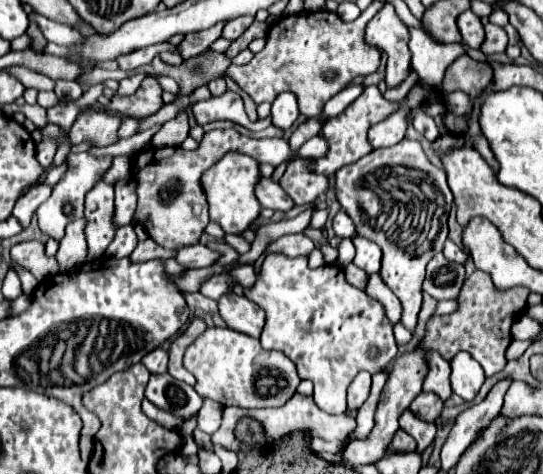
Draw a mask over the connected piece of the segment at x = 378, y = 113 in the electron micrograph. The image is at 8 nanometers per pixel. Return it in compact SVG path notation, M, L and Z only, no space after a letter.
M416 84L410 89L408 95L406 95L402 101L398 101L398 103L386 103L384 95L380 93L380 89L378 89L376 85L364 87L362 95L360 95L354 103L350 103L338 117L330 119L330 121L324 125L322 135L328 139L330 151L328 151L326 157L316 159L316 161L312 163L312 169L314 169L316 173L334 175L338 169L342 169L342 167L346 167L346 165L350 165L350 163L356 163L360 157L364 157L364 155L368 155L368 153L372 151L372 145L368 145L368 139L366 139L366 133L368 133L368 127L370 127L370 125L374 125L374 123L378 123L378 121L384 121L386 117L390 117L390 115L392 115L394 111L398 111L400 107L416 107L420 101L426 100L431 92L432 87L424 87L421 84Z

